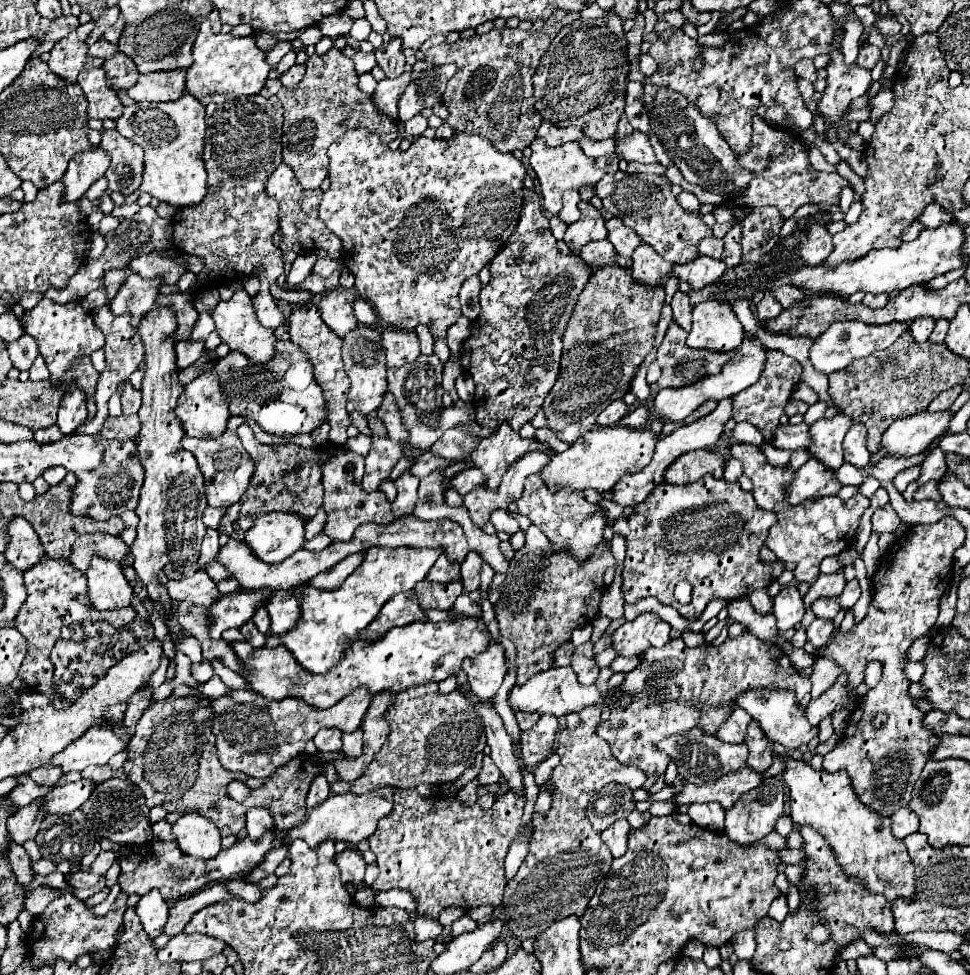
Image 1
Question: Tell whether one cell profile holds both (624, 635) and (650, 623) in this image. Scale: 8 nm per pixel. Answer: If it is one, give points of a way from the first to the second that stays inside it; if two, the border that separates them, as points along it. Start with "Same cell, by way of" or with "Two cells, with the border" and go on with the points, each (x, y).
Same cell, by way of (637, 628)

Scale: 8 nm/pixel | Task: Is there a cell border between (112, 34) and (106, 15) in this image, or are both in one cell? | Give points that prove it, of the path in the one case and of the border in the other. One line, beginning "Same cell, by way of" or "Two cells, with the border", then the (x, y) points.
Two cells, with the border (103, 37), (103, 34), (111, 26), (113, 26), (113, 24), (115, 24), (115, 22), (120, 18), (120, 15)

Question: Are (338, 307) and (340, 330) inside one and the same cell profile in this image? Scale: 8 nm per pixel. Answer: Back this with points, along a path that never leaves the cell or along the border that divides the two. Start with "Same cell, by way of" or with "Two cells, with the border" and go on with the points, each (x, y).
Same cell, by way of (340, 319)

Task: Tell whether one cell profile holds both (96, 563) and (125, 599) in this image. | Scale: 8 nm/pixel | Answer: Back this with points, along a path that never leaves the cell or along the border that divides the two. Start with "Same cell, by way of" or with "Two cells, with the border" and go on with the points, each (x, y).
Same cell, by way of (124, 592)

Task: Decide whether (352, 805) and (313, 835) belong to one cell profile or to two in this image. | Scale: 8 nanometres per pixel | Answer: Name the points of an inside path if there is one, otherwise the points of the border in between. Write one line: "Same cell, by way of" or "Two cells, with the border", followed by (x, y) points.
Same cell, by way of (335, 822)

